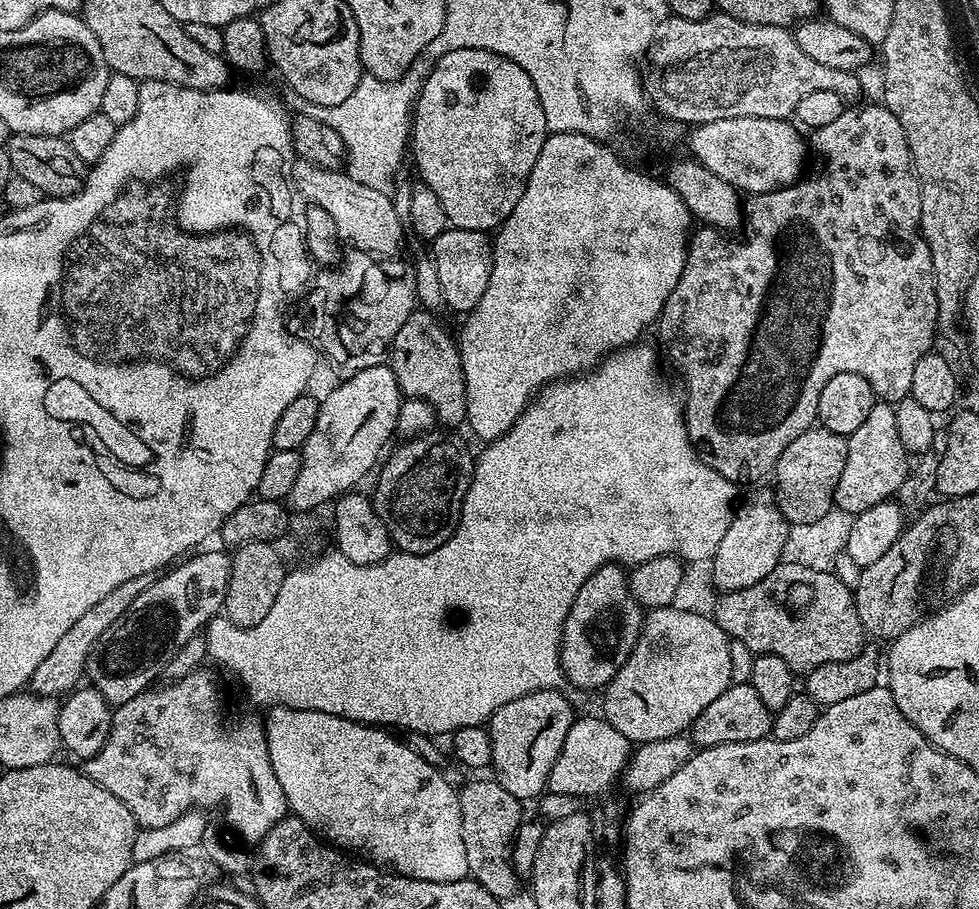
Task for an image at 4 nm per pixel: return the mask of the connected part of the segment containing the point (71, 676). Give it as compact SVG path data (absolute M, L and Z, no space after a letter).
M151 575L130 578L122 582L122 586L110 590L110 594L104 595L95 606L90 606L90 610L86 610L86 614L82 614L82 618L78 618L78 622L74 622L74 626L70 626L66 634L62 634L62 639L54 645L54 650L50 650L50 654L46 654L46 659L40 663L38 670L34 670L30 681L31 691L38 696L57 698L73 691L85 679L88 659L102 634L106 634L106 630L110 630L110 626L114 626L114 622L118 622L118 618L122 618L126 610L130 610L134 598L138 598L142 590L150 587L152 581Z

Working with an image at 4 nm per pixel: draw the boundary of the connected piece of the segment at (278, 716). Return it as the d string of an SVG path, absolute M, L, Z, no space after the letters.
M272 706L267 709L268 717L263 717L265 740L268 743L268 757L270 766L274 768L274 778L278 778L278 786L282 786L282 794L286 794L288 811L296 816L306 827L319 834L327 843L384 870L395 870L401 876L409 876L415 880L426 882L446 882L453 884L468 876L468 863L466 862L466 846L462 842L462 806L460 793L447 780L445 773L426 762L425 758L414 754L399 735L385 730L374 724L360 724L357 720L347 720L344 716L326 714L318 710L298 710L297 708L281 708Z

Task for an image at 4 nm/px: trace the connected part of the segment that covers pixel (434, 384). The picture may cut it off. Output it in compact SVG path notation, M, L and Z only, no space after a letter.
M413 310L410 318L396 329L390 341L390 367L405 397L425 400L435 412L435 419L444 426L463 425L468 419L466 382L457 341L440 325L435 311Z

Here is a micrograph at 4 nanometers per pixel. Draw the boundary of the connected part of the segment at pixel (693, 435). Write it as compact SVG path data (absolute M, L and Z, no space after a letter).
M883 103L859 104L845 107L844 112L834 118L834 122L811 133L811 151L820 159L820 165L813 170L812 176L805 175L794 184L749 195L743 201L742 233L745 240L731 240L733 237L727 231L709 226L700 226L697 232L695 229L691 233L682 278L678 278L678 286L674 286L670 298L666 298L664 309L660 311L659 347L662 352L664 347L669 362L684 379L682 403L688 436L693 444L702 449L703 455L718 470L718 474L737 486L752 486L763 481L760 479L767 472L769 475L775 469L778 458L782 458L782 450L786 450L786 446L790 446L798 434L817 423L816 411L822 386L826 386L834 374L862 374L881 401L904 400L912 391L918 358L933 351L932 339L938 336L936 275L932 269L930 250L920 232L920 179L912 165L906 130L902 130L902 122L898 122L895 114Z

